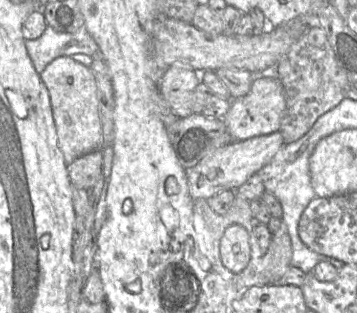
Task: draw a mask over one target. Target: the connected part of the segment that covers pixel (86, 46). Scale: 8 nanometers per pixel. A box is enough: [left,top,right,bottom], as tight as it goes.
[24,26,101,74]

